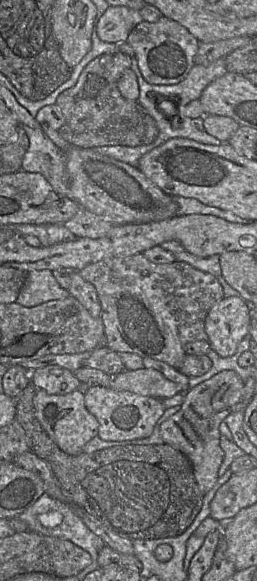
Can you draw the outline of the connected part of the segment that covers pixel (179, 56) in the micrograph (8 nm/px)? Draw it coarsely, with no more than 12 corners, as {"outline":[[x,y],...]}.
{"outline":[[165,16],[140,22],[127,42],[144,79],[174,85],[200,43]]}

